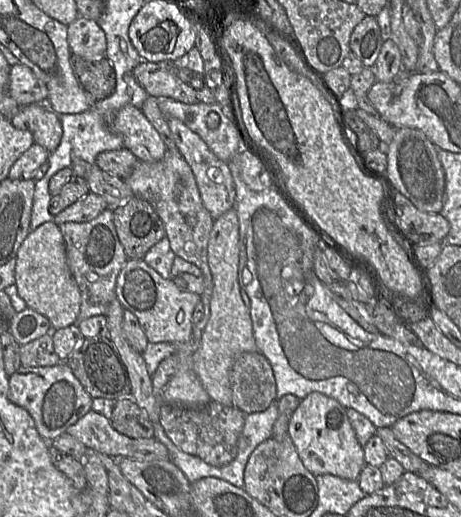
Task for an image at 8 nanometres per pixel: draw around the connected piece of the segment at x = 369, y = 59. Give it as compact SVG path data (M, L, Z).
M367 16L356 25L350 36L350 50L364 67L372 68L380 53L384 39L375 16Z

